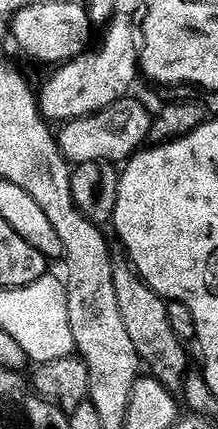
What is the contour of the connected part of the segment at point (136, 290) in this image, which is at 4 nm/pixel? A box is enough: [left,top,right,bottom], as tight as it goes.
[113,265,188,393]

